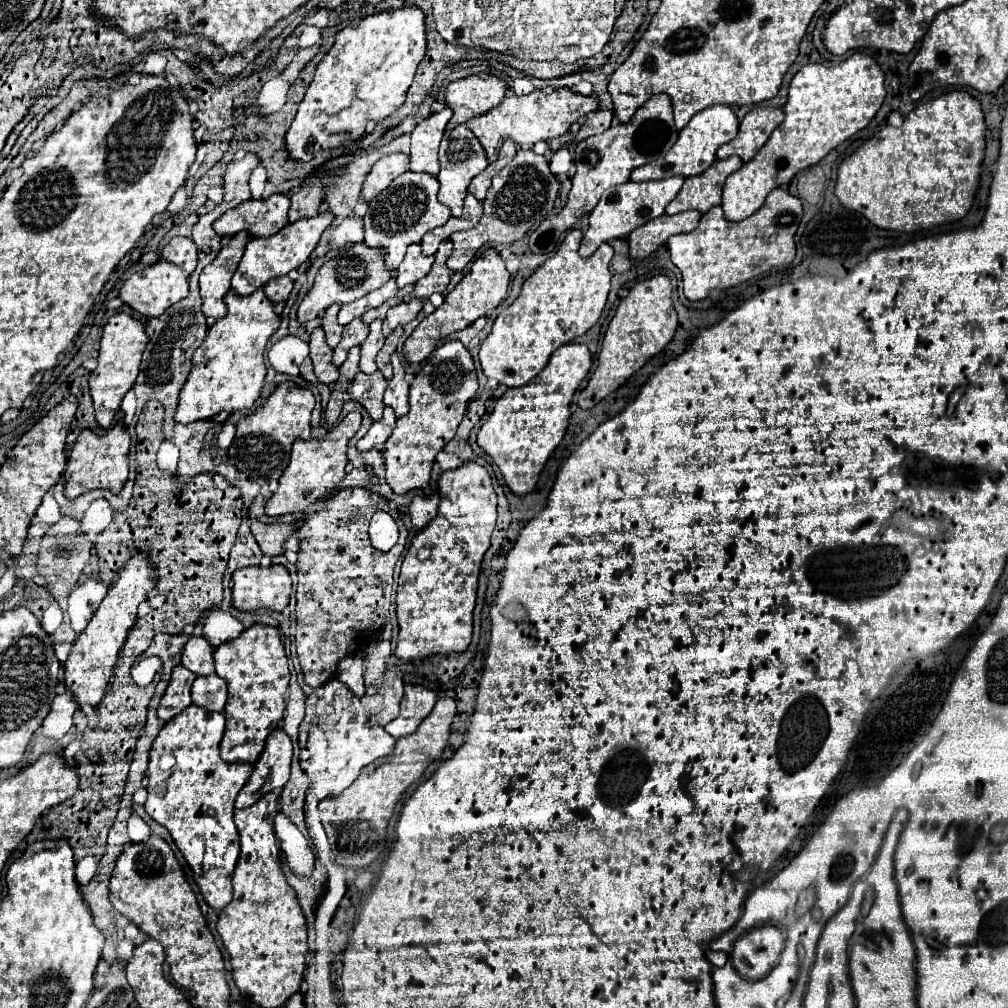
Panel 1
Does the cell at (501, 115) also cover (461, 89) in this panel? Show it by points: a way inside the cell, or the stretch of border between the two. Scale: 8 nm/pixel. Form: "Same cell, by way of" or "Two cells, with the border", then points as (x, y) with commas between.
Two cells, with the border (466, 123), (468, 120), (481, 116), (484, 112), (489, 112), (492, 108), (499, 106), (510, 90)

